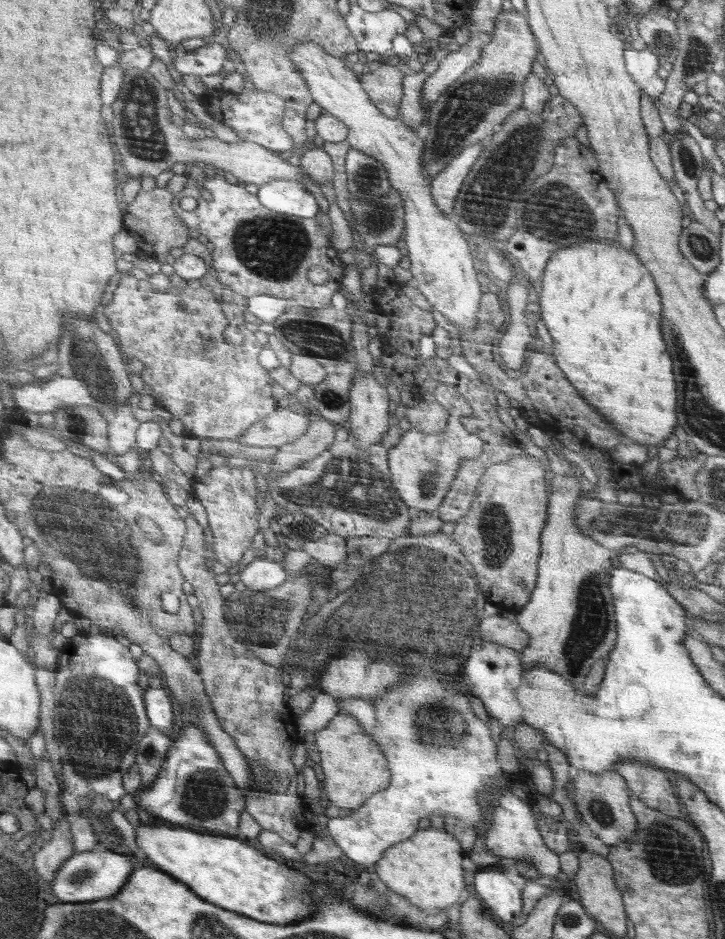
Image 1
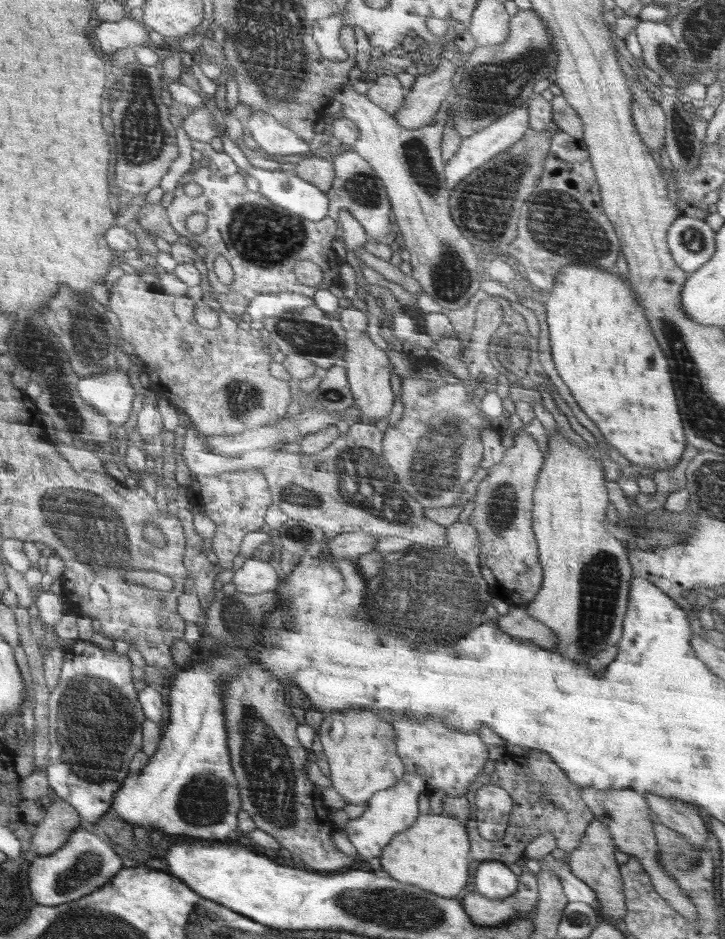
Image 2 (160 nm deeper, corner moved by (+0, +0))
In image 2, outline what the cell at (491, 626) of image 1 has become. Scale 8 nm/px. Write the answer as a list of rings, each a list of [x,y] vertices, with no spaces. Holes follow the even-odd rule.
[[[512,607],[505,616],[497,616],[496,624],[504,633],[516,640],[530,641],[542,649],[552,650],[558,642],[554,632],[550,632],[542,622],[534,620],[528,614],[528,609]]]

